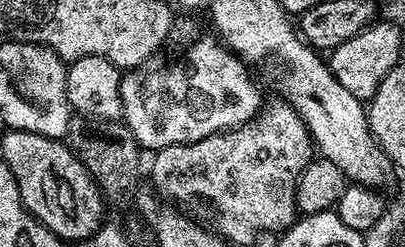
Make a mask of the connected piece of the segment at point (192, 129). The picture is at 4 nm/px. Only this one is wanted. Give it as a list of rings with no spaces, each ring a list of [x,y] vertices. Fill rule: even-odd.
[[[199,38],[187,45],[188,53],[181,64],[172,64],[167,68],[160,64],[157,68],[141,66],[125,71],[120,81],[122,94],[122,120],[132,132],[141,149],[155,150],[174,146],[175,144],[189,144],[198,142],[216,132],[229,128],[239,128],[256,117],[262,107],[260,92],[254,81],[248,77],[249,69],[237,57],[233,56],[219,39]]]

